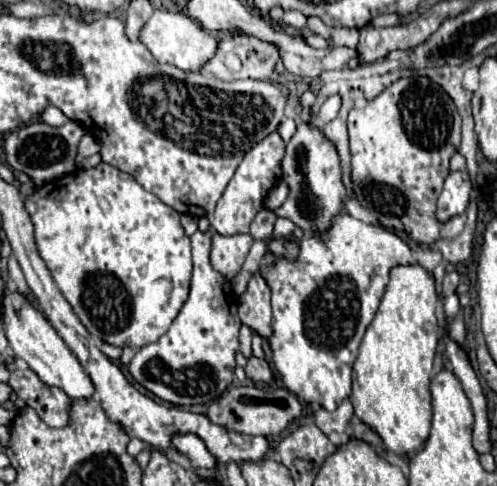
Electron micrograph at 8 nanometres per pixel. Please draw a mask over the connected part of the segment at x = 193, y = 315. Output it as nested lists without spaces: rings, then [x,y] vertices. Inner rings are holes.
[[[196,233],[190,237],[194,259],[190,295],[170,329],[156,343],[140,347],[128,365],[132,377],[142,387],[178,407],[210,405],[210,401],[218,401],[234,381],[236,353],[240,351],[242,321],[236,313],[238,297],[230,281],[212,267],[212,235],[214,233]]]

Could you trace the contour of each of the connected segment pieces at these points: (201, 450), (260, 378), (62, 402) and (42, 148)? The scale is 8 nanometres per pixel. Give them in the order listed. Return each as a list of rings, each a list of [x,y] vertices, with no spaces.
[[[178,435],[178,437],[172,439],[172,445],[176,447],[178,453],[186,455],[192,461],[194,467],[206,467],[206,469],[214,469],[216,467],[214,457],[208,453],[206,445],[196,435]]]
[[[256,357],[248,359],[246,375],[248,375],[248,379],[252,379],[254,383],[266,383],[266,385],[270,385],[270,383],[276,381],[274,371],[272,371],[272,367],[268,365],[266,359],[256,359]]]
[[[30,369],[12,371],[8,385],[28,407],[38,413],[38,417],[42,417],[46,425],[64,427],[68,423],[70,397],[62,389],[44,385]]]
[[[36,121],[32,125],[20,127],[18,131],[12,131],[4,139],[4,153],[6,153],[6,163],[14,171],[22,171],[30,175],[36,183],[36,187],[46,185],[46,181],[58,179],[70,171],[74,171],[74,157],[78,143],[84,135],[84,127],[78,121],[68,121],[62,127],[50,127],[42,121]]]

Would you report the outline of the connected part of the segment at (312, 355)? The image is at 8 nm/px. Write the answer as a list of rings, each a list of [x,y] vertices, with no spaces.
[[[352,215],[336,217],[334,227],[324,235],[306,235],[298,241],[300,255],[294,263],[264,255],[260,265],[260,273],[272,289],[274,333],[268,343],[272,349],[274,369],[282,377],[284,387],[306,403],[320,403],[324,409],[334,411],[352,391],[352,365],[358,357],[362,337],[378,311],[378,301],[382,301],[386,281],[390,281],[390,269],[394,265],[416,265],[416,259],[408,243],[404,243],[396,233],[366,225]]]

